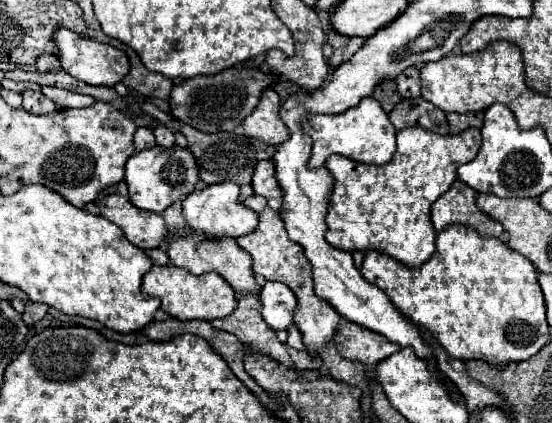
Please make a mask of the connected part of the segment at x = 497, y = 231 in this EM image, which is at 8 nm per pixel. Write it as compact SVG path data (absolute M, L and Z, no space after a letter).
M456 180L432 204L432 224L438 232L450 224L466 224L482 236L496 236L502 242L508 242L508 234L504 232L502 224L498 220L492 220L476 206L476 192L460 180Z

